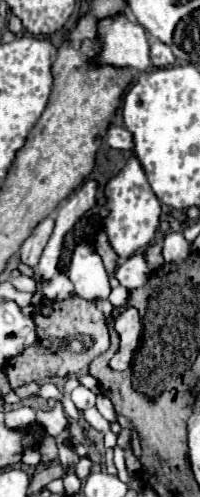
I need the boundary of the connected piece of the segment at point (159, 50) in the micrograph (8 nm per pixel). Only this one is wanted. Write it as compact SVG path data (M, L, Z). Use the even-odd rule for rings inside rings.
M155 41L151 45L151 61L155 67L167 67L167 65L177 63L177 57L171 53L167 45L163 45L161 41Z

